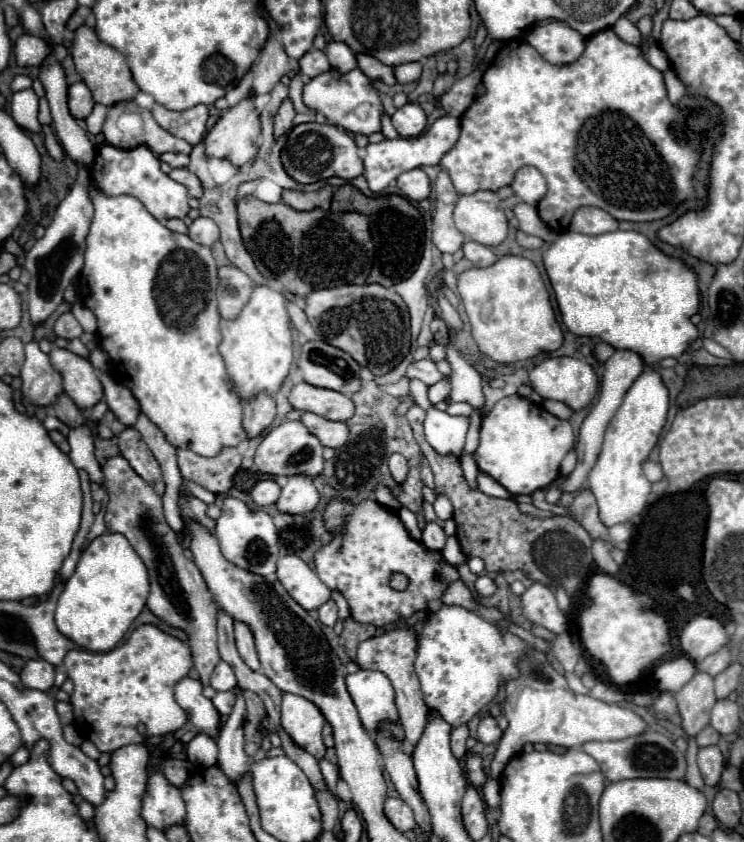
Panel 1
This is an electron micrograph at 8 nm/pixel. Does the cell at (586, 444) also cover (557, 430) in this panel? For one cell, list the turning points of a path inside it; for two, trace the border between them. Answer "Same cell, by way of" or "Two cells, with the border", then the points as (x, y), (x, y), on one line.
Two cells, with the border (574, 450), (577, 438), (576, 429)

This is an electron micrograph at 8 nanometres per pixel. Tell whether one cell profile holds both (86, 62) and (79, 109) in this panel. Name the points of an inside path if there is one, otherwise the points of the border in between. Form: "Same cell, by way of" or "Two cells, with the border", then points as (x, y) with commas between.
Two cells, with the border (81, 81), (85, 83), (85, 85), (87, 85), (87, 87), (91, 90), (91, 95), (93, 96), (93, 99), (95, 100), (96, 104)

